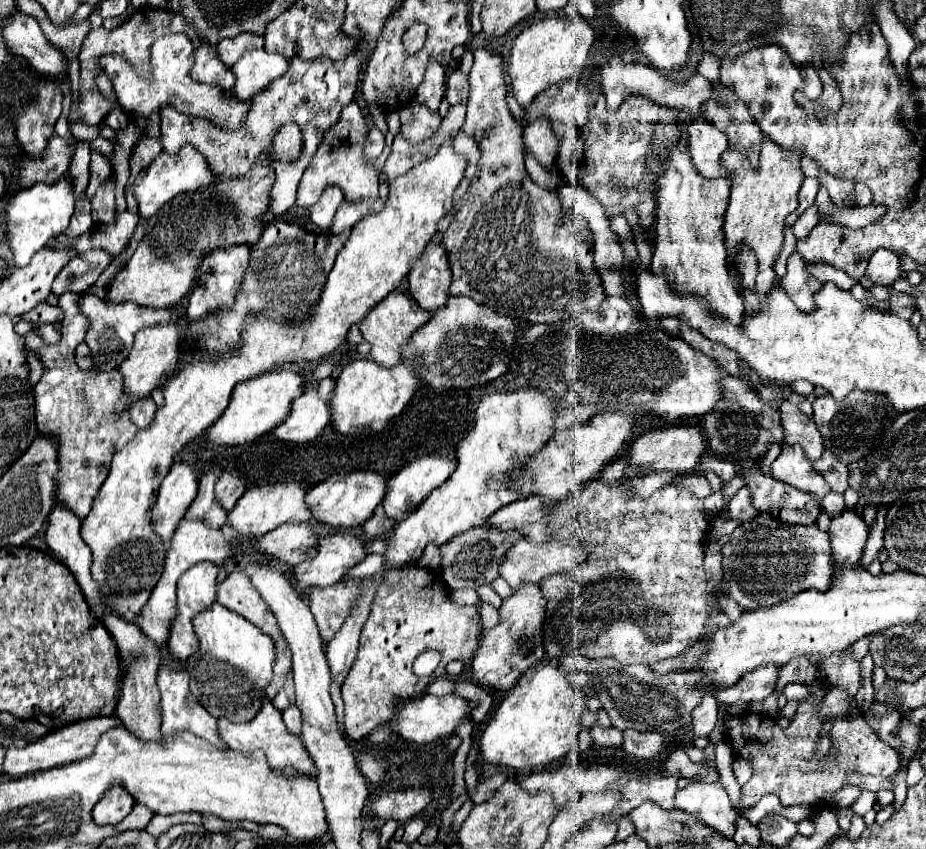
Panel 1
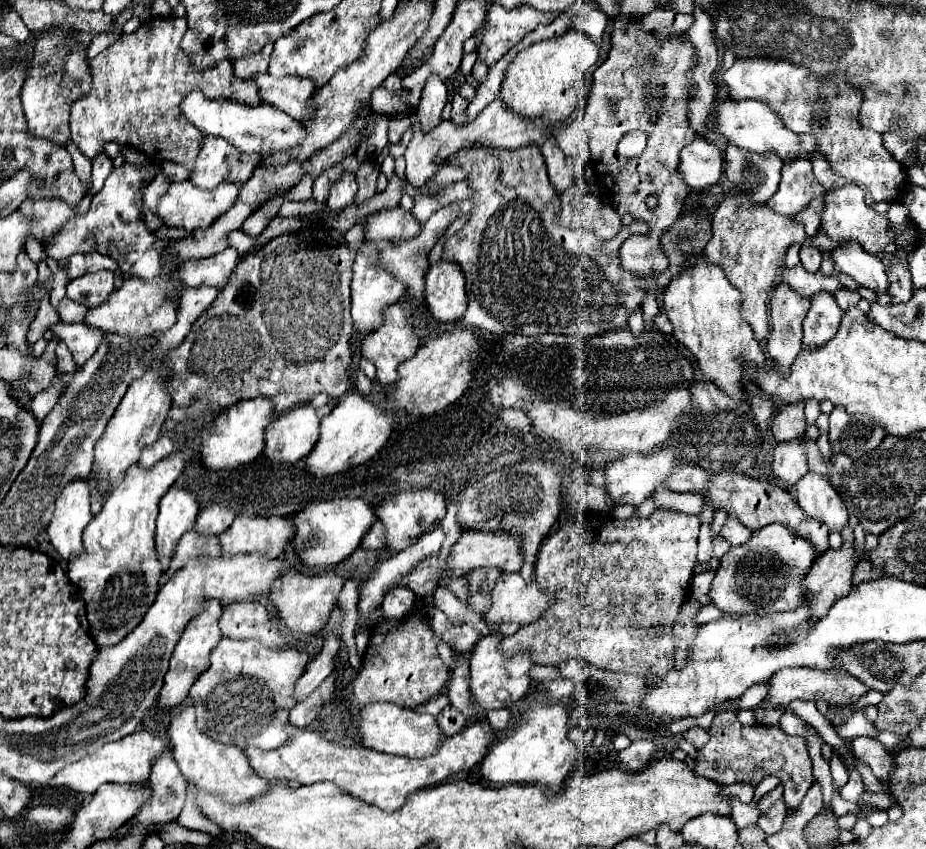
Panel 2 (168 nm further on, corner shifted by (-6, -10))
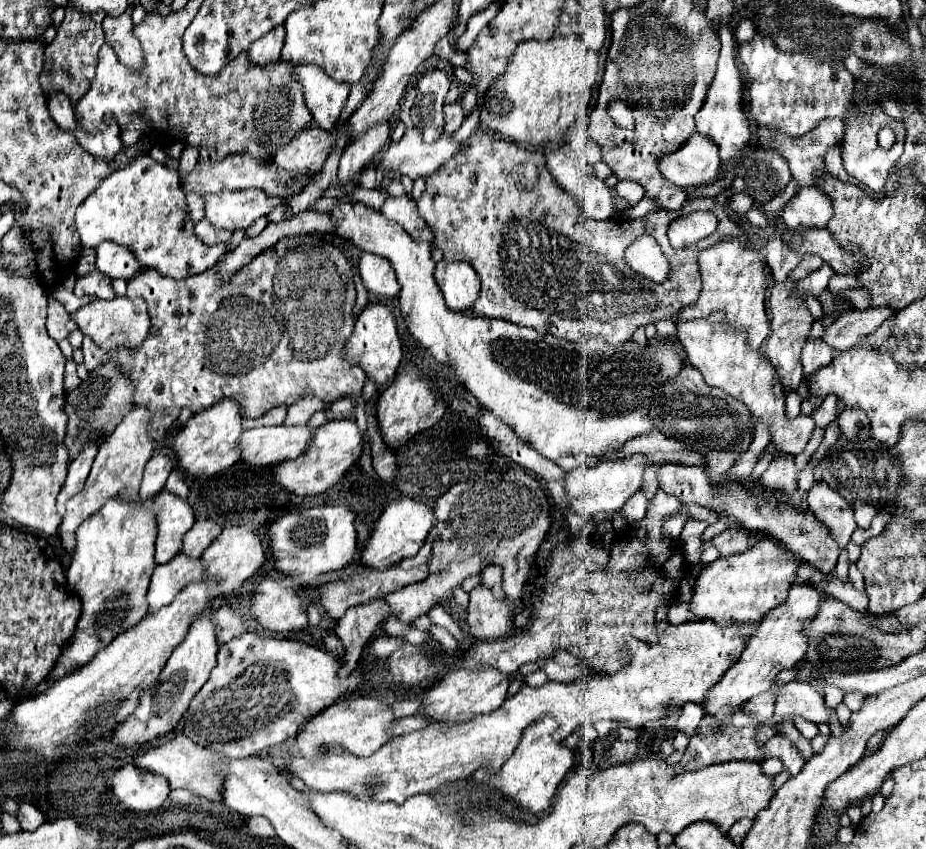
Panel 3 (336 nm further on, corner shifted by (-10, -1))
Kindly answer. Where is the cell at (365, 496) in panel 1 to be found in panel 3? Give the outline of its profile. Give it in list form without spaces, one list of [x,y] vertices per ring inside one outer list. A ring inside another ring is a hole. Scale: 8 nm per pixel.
[[[346,505],[306,507],[298,513],[286,513],[270,525],[272,553],[276,569],[296,577],[302,585],[310,585],[314,577],[342,569],[356,553],[356,513]]]

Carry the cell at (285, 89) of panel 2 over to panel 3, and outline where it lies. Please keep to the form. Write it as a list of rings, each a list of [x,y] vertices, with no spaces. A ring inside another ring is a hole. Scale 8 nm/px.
[[[298,65],[294,67],[292,77],[302,85],[304,101],[314,123],[332,133],[338,113],[350,93],[350,85],[334,81],[316,65]]]

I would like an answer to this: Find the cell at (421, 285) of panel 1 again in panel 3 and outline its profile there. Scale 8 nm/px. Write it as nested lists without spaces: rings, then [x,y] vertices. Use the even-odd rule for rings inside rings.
[[[442,259],[440,263],[436,263],[434,277],[440,291],[444,293],[448,309],[466,311],[478,299],[480,281],[470,263]]]

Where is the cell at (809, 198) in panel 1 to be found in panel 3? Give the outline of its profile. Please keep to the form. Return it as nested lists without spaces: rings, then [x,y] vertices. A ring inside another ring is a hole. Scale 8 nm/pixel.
[[[802,187],[784,207],[782,219],[788,229],[814,227],[822,229],[832,217],[832,203],[818,187]]]

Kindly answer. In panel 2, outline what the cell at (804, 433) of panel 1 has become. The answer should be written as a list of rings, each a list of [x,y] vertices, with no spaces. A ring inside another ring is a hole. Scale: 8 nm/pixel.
[[[802,438],[780,442],[774,448],[772,474],[778,480],[782,480],[784,486],[794,486],[794,482],[798,482],[798,478],[802,478],[806,472],[808,472],[808,466],[806,466]]]

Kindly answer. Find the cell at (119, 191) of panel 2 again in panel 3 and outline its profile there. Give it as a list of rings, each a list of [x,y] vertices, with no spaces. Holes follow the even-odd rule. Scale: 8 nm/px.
[[[138,155],[130,165],[110,173],[100,183],[100,187],[92,195],[88,195],[86,201],[76,209],[74,223],[76,223],[76,233],[80,237],[82,247],[98,247],[100,241],[112,241],[112,243],[124,245],[134,253],[142,269],[156,269],[160,275],[166,275],[172,279],[184,279],[190,275],[204,273],[226,253],[226,245],[222,243],[206,245],[194,235],[192,231],[194,223],[186,217],[184,193],[180,187],[178,173],[166,169],[162,163],[154,161],[150,155]]]

